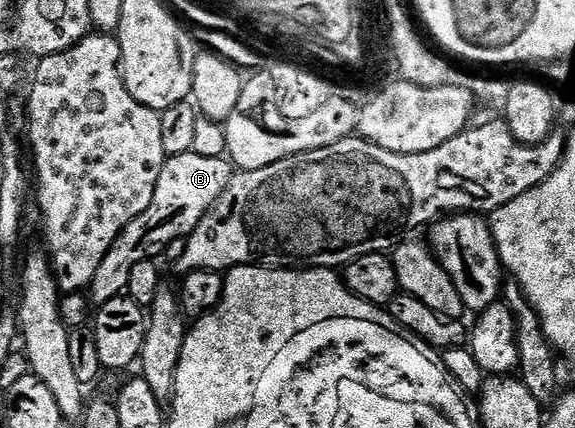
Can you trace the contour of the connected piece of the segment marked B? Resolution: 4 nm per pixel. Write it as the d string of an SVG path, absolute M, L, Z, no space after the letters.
M196 151L167 157L153 192L152 204L129 225L125 225L105 253L101 265L98 265L89 288L90 302L102 305L120 298L129 285L129 273L133 265L162 256L169 241L186 239L192 235L199 222L211 212L217 197L225 193L232 174L232 164L226 158L201 157Z

